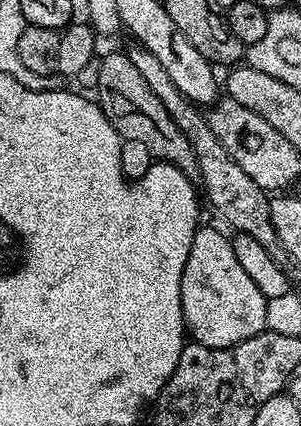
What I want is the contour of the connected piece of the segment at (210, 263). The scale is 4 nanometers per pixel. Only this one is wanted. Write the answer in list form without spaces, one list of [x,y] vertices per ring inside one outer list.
[[[199,225],[196,236],[192,236],[188,264],[184,264],[180,280],[180,300],[182,321],[189,337],[208,348],[226,349],[240,345],[242,341],[266,329],[267,298],[236,261],[230,238],[222,235],[214,226]]]

